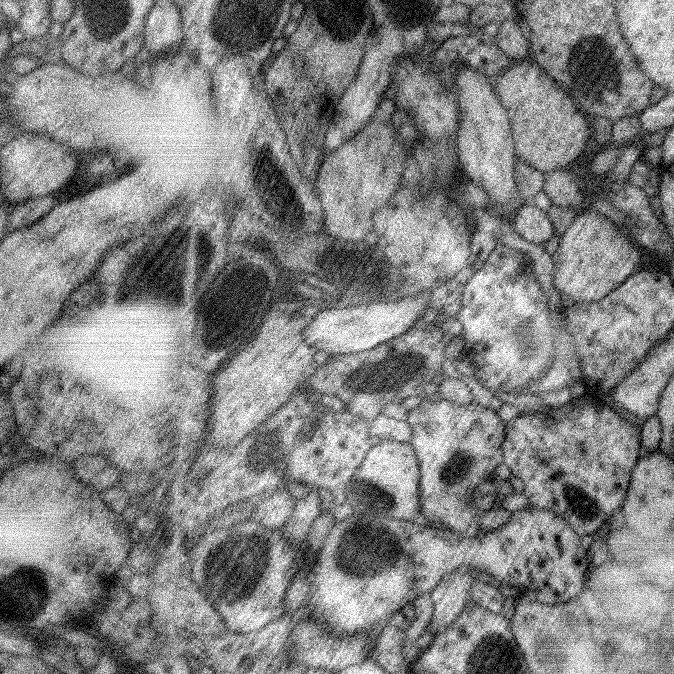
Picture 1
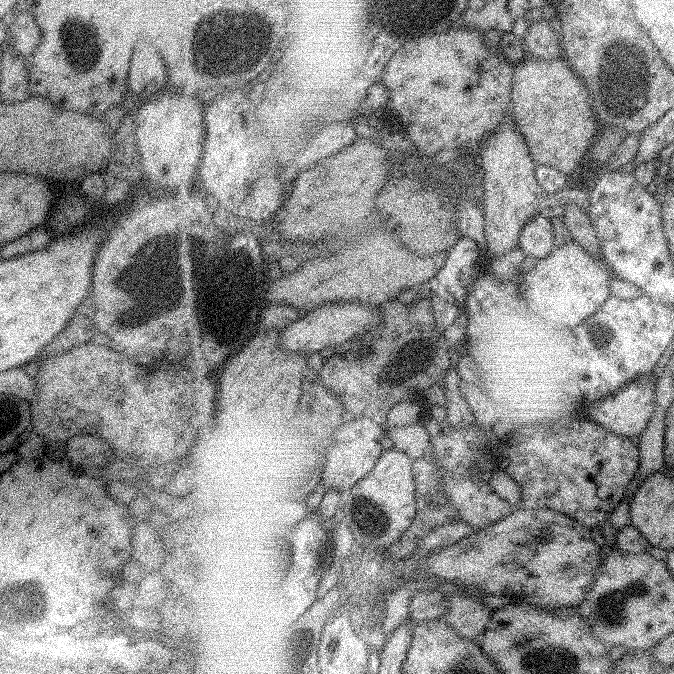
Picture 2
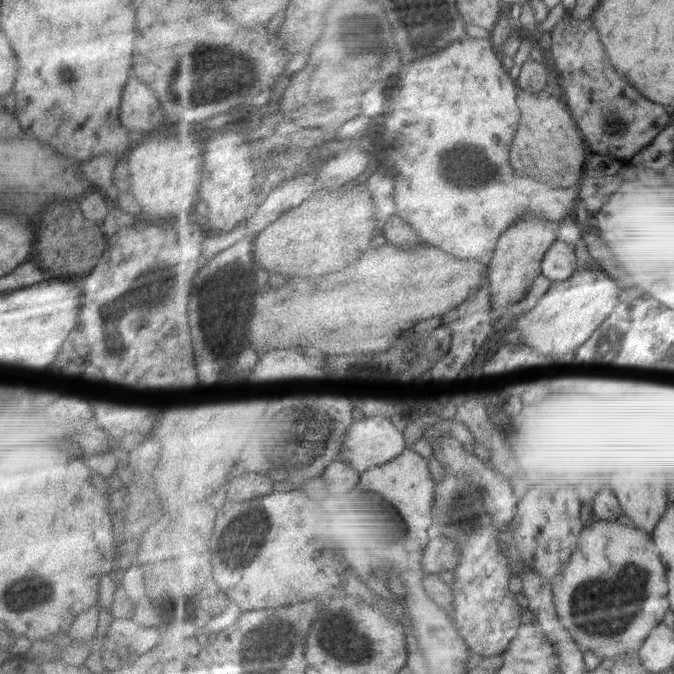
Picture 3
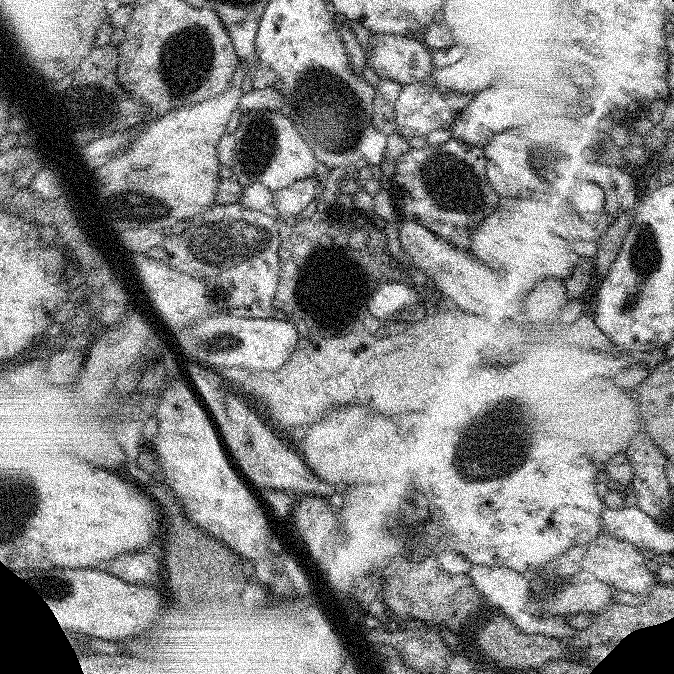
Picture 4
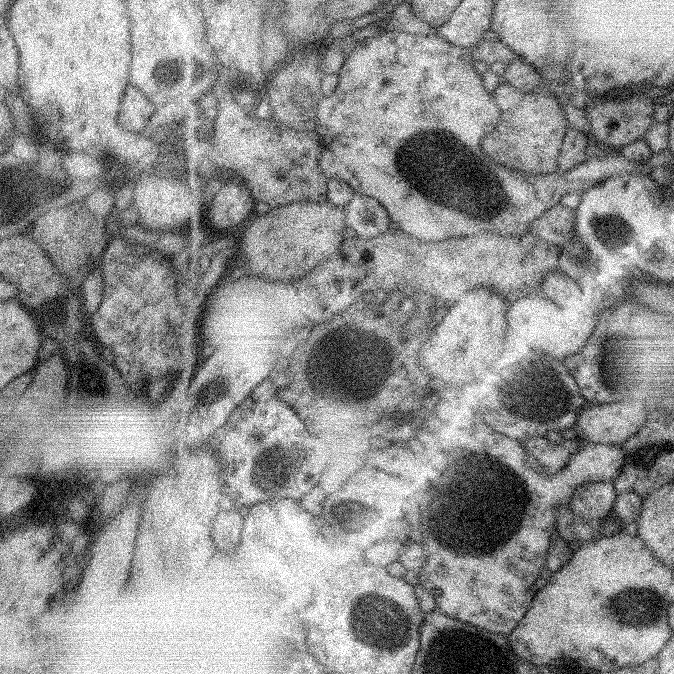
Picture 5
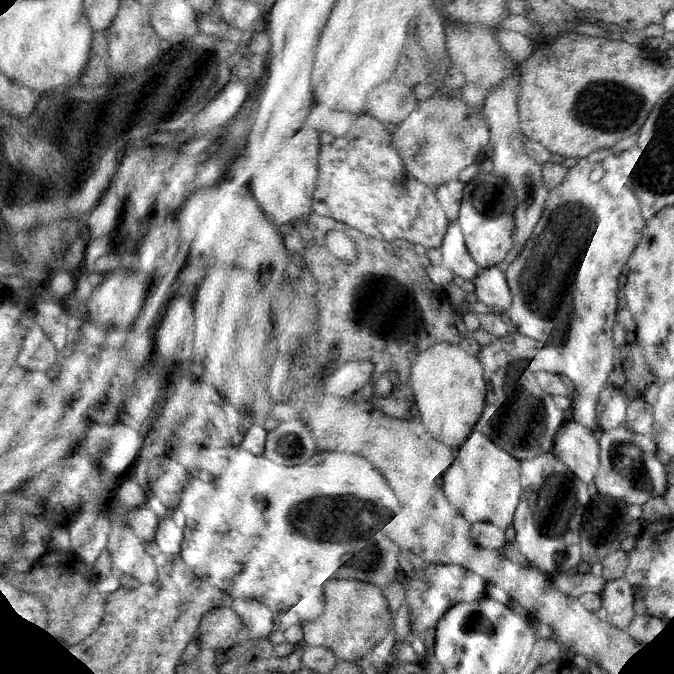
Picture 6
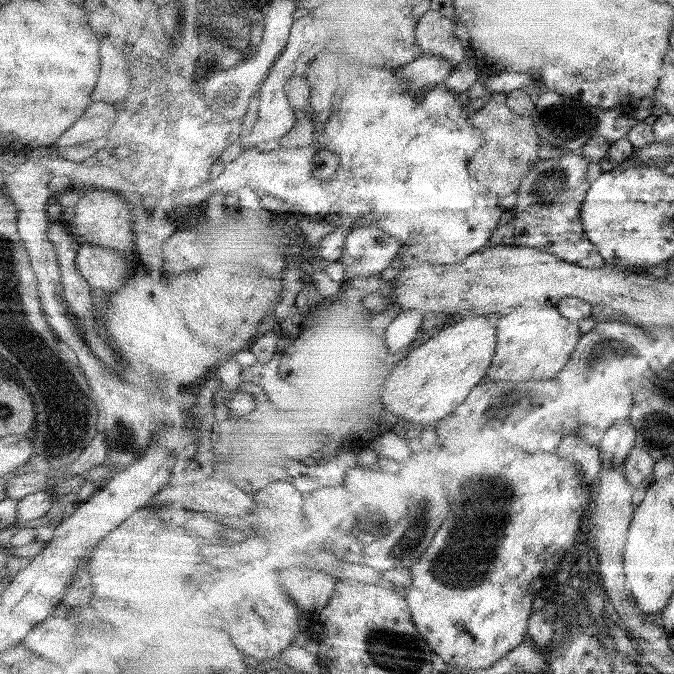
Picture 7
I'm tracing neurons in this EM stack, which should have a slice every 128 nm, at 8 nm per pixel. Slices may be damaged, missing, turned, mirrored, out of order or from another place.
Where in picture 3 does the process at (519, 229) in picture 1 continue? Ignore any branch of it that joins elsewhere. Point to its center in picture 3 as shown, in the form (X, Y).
(559, 264)

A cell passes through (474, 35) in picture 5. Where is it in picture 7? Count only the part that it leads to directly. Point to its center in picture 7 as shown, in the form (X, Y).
(430, 70)

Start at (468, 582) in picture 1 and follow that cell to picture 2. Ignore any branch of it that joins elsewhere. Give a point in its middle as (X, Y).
(392, 665)

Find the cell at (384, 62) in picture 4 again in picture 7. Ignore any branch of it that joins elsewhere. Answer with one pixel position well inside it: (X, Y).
(618, 444)

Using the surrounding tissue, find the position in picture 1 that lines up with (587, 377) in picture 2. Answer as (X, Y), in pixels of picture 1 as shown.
(598, 362)

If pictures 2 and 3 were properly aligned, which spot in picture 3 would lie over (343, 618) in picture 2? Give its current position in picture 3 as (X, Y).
(343, 613)

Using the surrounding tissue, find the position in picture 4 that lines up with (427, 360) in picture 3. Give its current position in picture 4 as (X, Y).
(392, 296)

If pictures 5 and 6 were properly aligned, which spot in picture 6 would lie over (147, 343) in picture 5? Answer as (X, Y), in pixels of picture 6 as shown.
(189, 173)

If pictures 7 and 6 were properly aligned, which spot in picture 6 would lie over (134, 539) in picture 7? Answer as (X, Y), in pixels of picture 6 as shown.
(335, 40)

